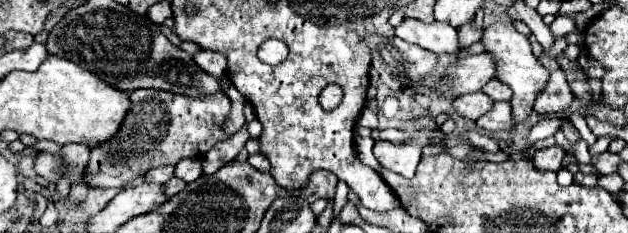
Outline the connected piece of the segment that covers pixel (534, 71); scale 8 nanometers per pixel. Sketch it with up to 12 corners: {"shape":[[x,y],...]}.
{"shape":[[493,22],[481,44],[495,78],[513,90],[513,120],[523,122],[549,70],[513,22]]}

